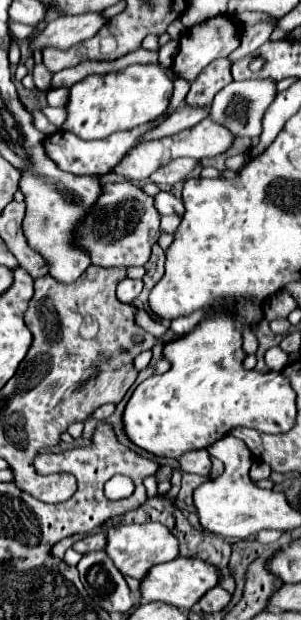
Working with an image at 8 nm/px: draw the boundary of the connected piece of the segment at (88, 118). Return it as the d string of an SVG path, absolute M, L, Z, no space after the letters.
M159 64L131 66L123 72L89 76L71 88L71 98L67 102L67 122L63 128L71 130L83 140L105 138L117 130L131 130L147 124L147 120L157 120L163 116L167 112L171 94L173 82Z

